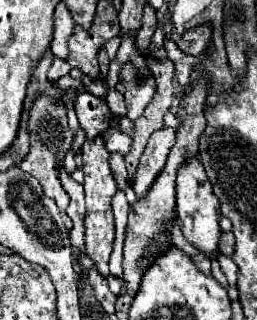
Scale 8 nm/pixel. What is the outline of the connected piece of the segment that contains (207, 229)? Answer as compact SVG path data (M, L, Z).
M198 157L184 161L184 165L178 169L176 177L176 211L182 221L182 233L184 237L202 249L208 257L212 253L218 253L218 239L220 239L220 213L218 213L218 197L212 191L212 185L204 173L204 167Z

